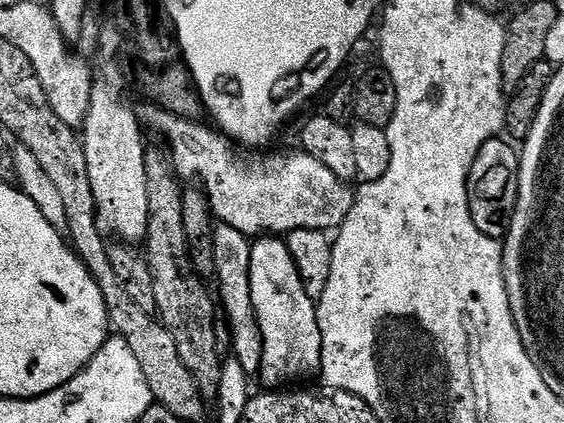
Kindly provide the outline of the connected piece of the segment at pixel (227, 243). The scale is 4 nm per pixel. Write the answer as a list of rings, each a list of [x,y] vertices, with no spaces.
[[[219,223],[211,230],[211,246],[213,247],[213,259],[215,260],[213,277],[214,280],[219,280],[219,297],[217,293],[217,301],[221,306],[222,316],[223,313],[227,316],[225,328],[229,334],[230,352],[249,375],[258,374],[263,365],[263,340],[261,339],[261,327],[257,323],[257,315],[254,311],[253,299],[250,297],[250,253],[252,242],[241,231]]]

